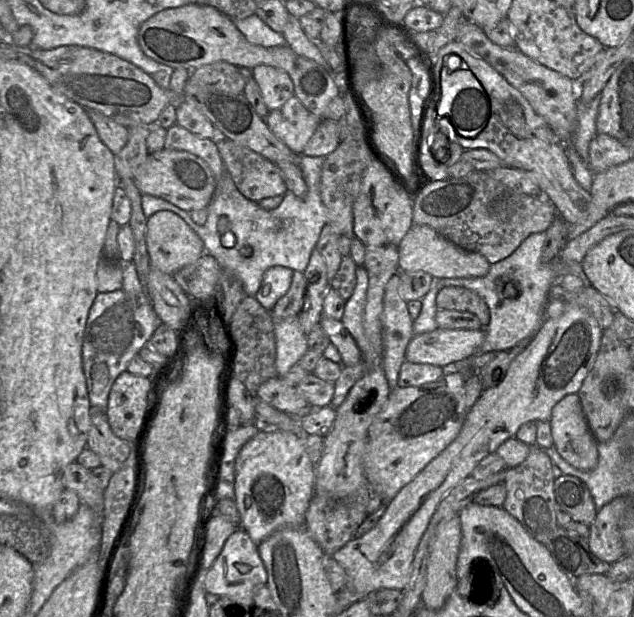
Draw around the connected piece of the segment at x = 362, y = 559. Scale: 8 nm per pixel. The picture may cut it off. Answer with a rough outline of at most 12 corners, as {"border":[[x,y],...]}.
{"border":[[565,303],[454,441],[332,557],[361,596],[402,591],[437,506],[577,393],[603,329]]}

